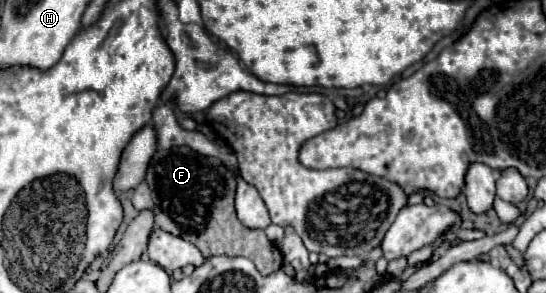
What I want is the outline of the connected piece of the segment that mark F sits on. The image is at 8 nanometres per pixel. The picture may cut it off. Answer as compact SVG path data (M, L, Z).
M189 146L157 150L149 162L145 182L153 196L155 226L195 244L203 258L229 254L245 256L255 262L263 276L281 266L281 254L265 236L265 230L247 228L235 214L235 174L219 160L193 152Z

